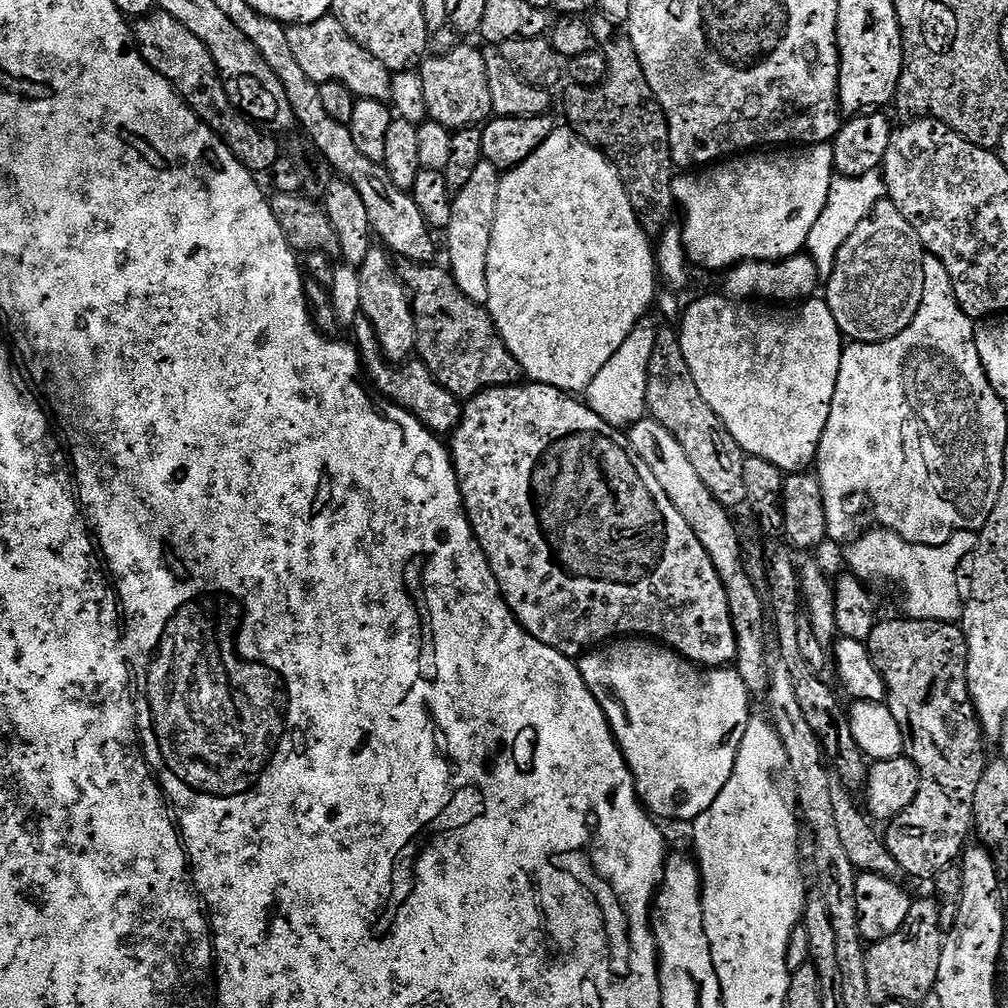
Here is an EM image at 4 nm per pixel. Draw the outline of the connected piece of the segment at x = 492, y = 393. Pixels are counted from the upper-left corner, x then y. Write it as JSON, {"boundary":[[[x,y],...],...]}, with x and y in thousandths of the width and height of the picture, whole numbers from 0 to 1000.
{"boundary":[[[498,381],[495,385],[482,385],[479,389],[473,389],[465,397],[468,398],[459,402],[458,412],[451,422],[452,430],[446,439],[446,451],[452,461],[456,491],[464,515],[468,518],[468,526],[484,553],[484,560],[496,578],[500,594],[504,596],[505,603],[518,623],[539,639],[555,641],[560,645],[563,645],[566,639],[574,645],[586,645],[608,633],[642,633],[675,648],[680,656],[702,665],[725,660],[731,654],[730,625],[722,601],[722,587],[714,575],[712,565],[690,533],[688,517],[665,491],[660,477],[651,473],[650,466],[633,449],[622,444],[623,437],[618,433],[618,428],[604,422],[578,396],[541,381]]]}

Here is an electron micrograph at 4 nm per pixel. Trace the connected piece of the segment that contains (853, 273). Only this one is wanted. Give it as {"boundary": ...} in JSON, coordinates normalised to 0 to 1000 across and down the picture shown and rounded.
{"boundary":[[[874,198],[829,251],[824,263],[825,275],[819,278],[821,303],[833,320],[834,330],[842,338],[882,337],[899,327],[909,313],[907,299],[919,278],[917,254],[919,247],[908,224],[884,198]]]}

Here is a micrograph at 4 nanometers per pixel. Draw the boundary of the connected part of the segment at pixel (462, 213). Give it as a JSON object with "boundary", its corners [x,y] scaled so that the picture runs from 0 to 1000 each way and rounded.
{"boundary":[[[478,161],[466,173],[464,179],[455,184],[448,199],[448,215],[442,227],[444,233],[444,258],[446,269],[457,289],[469,300],[480,300],[484,297],[484,245],[488,235],[488,225],[492,215],[492,205],[494,204],[494,188],[498,175],[493,165],[487,162]]]}

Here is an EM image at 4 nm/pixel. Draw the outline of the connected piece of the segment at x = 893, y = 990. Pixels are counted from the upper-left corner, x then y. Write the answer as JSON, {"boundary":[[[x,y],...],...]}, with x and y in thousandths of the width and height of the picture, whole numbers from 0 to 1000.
{"boundary":[[[921,893],[914,897],[912,894],[908,898],[907,908],[890,925],[868,934],[858,943],[859,974],[866,993],[897,992],[908,984],[924,985],[928,981],[938,929],[936,924],[933,926],[934,902],[926,897]]]}

